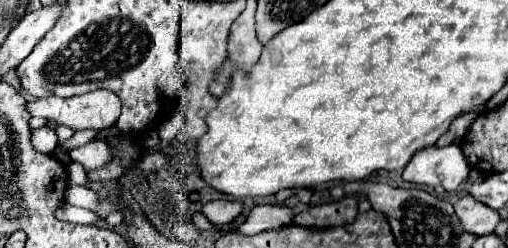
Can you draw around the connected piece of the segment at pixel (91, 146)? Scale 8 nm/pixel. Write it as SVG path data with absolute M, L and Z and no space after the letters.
M92 140L86 146L70 150L70 158L74 162L80 162L86 170L96 170L110 162L112 158L112 144L102 140Z

